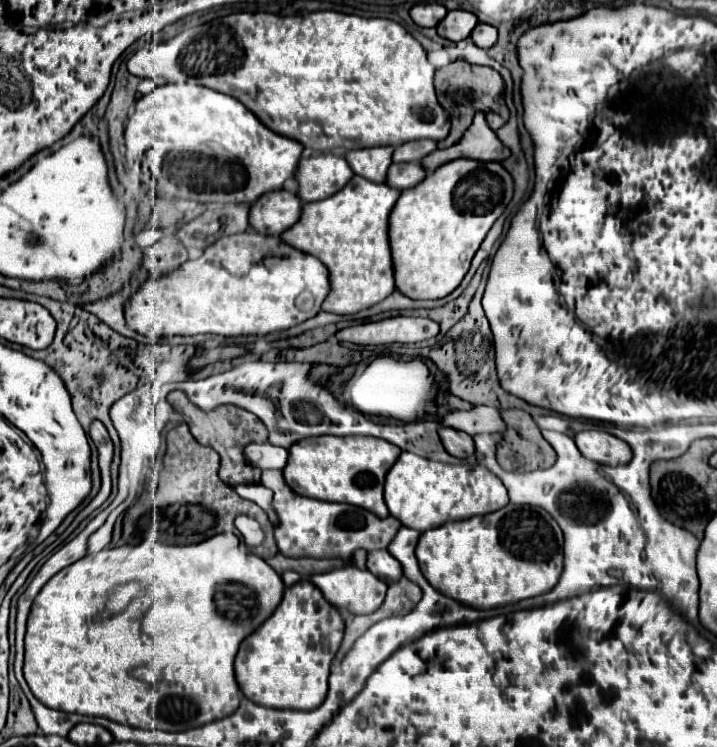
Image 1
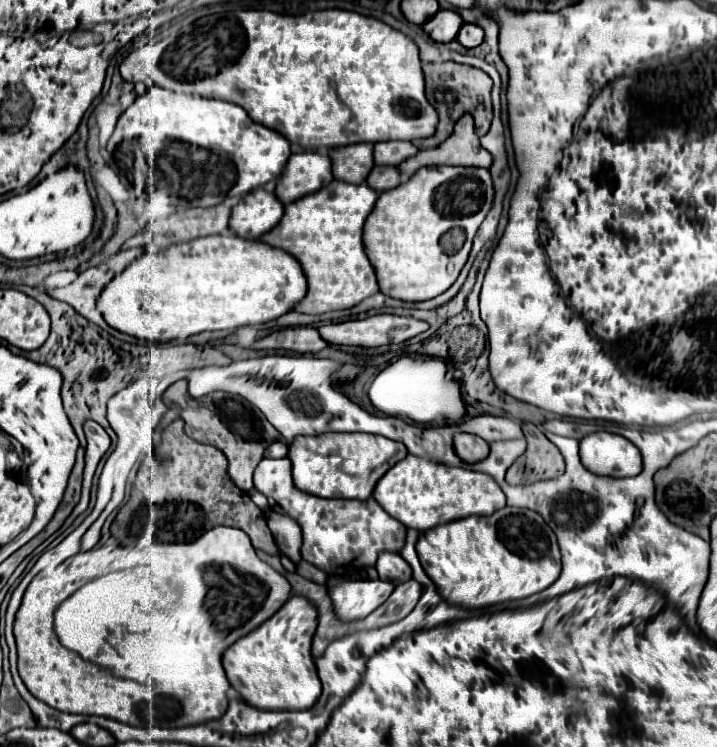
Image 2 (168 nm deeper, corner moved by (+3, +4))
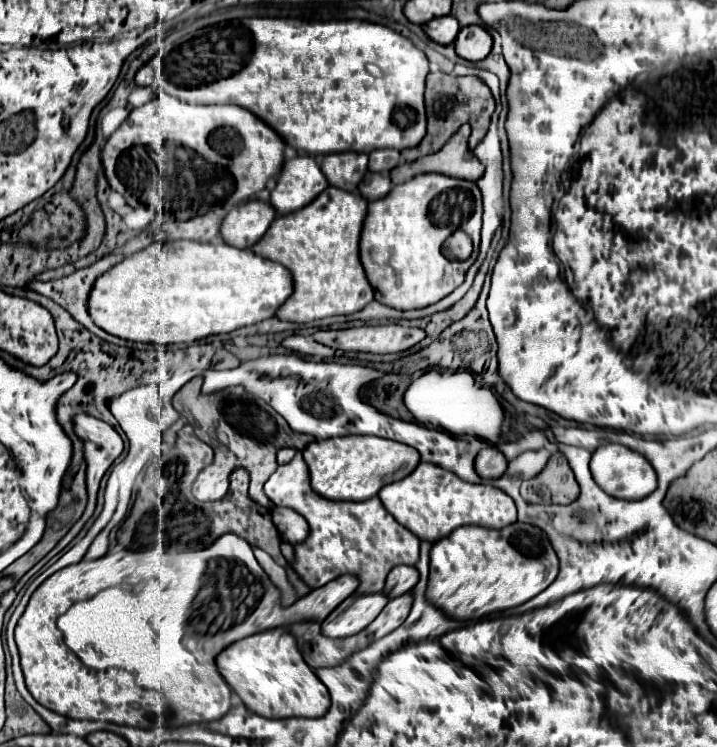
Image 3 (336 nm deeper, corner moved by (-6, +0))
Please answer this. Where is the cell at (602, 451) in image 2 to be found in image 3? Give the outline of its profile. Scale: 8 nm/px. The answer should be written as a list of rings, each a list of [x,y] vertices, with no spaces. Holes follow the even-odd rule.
[[[607,443],[593,451],[591,455],[591,475],[597,481],[597,485],[603,487],[603,491],[609,495],[615,495],[617,499],[643,499],[657,487],[657,477],[651,467],[651,463],[637,451],[621,445],[621,443]]]

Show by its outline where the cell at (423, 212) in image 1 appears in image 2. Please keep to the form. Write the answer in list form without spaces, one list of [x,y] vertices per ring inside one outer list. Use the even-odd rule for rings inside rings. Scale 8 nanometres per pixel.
[[[424,167],[412,175],[400,187],[392,191],[380,193],[380,203],[376,203],[376,211],[368,215],[368,223],[364,223],[364,247],[368,247],[368,259],[372,259],[372,267],[376,267],[376,279],[380,279],[380,291],[388,297],[400,301],[426,301],[440,293],[444,293],[460,275],[464,267],[472,239],[492,207],[494,187],[488,169],[478,167]],[[450,227],[462,227],[466,231],[466,243],[456,255],[444,255],[438,239]]]

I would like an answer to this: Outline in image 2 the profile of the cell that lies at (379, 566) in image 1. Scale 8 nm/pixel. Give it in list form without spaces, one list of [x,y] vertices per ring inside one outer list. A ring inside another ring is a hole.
[[[382,553],[382,555],[378,557],[376,571],[378,571],[380,579],[390,581],[390,583],[394,583],[394,585],[404,583],[404,581],[408,581],[408,579],[412,577],[410,565],[408,565],[398,553]]]

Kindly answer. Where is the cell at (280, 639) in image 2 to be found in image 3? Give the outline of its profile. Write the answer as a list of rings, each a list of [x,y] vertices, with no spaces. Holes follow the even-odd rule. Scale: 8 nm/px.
[[[287,627],[269,629],[229,645],[217,655],[217,667],[223,679],[241,697],[245,707],[257,715],[271,719],[321,717],[331,705],[327,687],[303,661],[297,639],[289,633]]]

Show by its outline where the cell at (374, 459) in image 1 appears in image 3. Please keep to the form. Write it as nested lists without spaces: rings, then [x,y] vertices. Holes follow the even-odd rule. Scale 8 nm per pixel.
[[[367,435],[313,441],[303,449],[303,459],[309,467],[313,491],[331,501],[367,501],[383,485],[409,475],[419,465],[419,453],[413,447]]]

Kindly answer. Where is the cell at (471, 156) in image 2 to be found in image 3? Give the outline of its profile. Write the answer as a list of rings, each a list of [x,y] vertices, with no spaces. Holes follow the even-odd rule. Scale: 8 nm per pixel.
[[[463,125],[445,147],[433,155],[421,157],[413,163],[401,163],[391,171],[393,185],[405,183],[421,173],[445,173],[459,179],[477,181],[485,173],[485,165],[475,157],[475,153],[467,147],[467,139],[471,135],[471,127]]]

